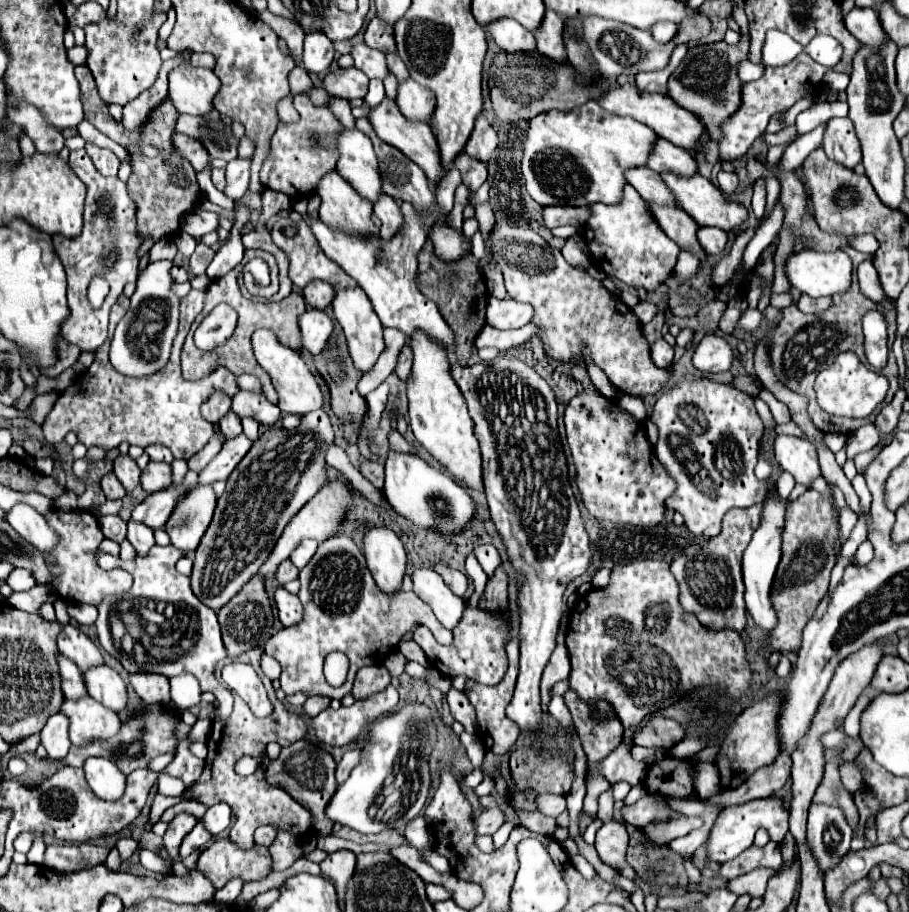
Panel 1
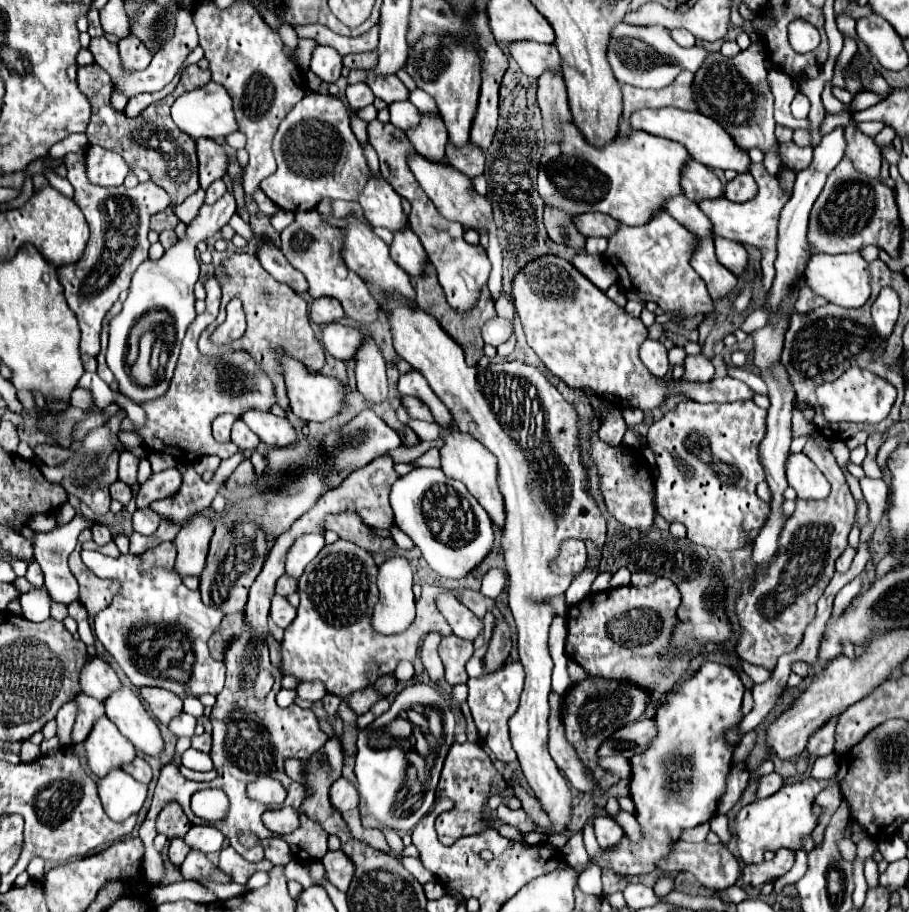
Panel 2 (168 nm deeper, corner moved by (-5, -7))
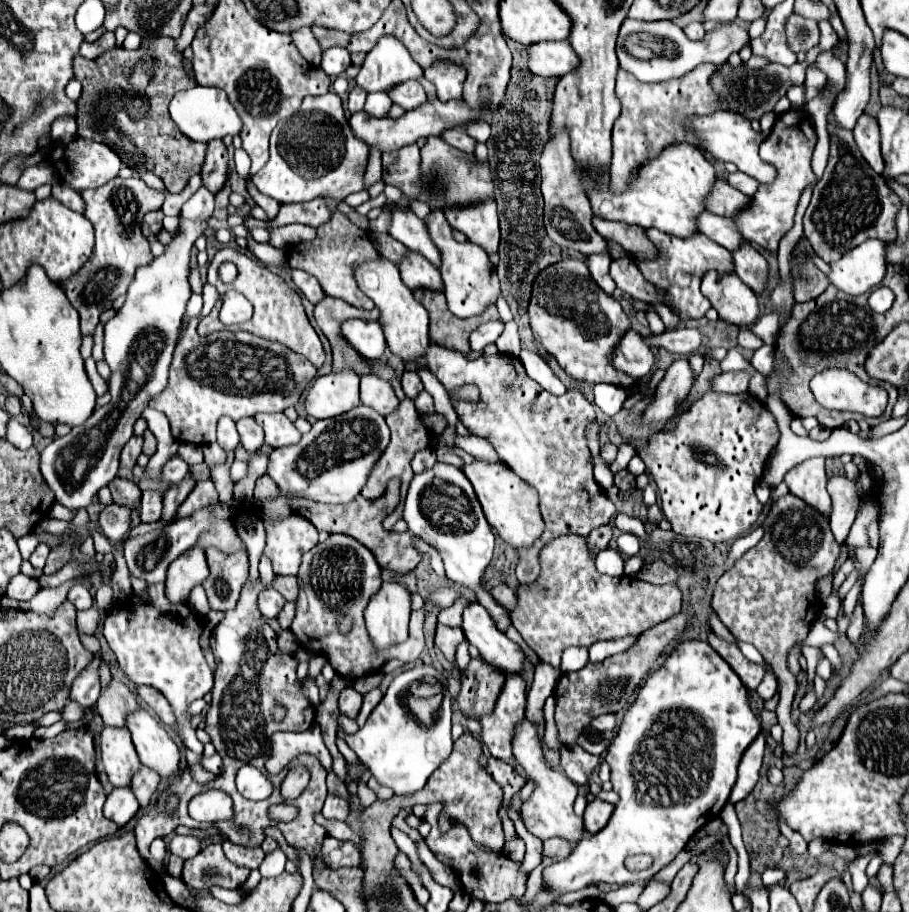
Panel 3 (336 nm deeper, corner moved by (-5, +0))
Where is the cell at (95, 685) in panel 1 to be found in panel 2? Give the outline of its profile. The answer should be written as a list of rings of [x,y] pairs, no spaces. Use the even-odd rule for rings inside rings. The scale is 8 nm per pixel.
[[[121,687],[105,701],[105,713],[139,753],[147,757],[163,753],[163,739],[157,723],[129,687]]]

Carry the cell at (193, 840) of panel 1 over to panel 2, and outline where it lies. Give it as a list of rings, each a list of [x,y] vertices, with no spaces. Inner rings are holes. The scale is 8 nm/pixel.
[[[191,851],[185,859],[185,863],[179,867],[183,879],[187,881],[203,881],[203,879],[209,879],[209,881],[215,881],[215,883],[229,883],[231,877],[223,871],[217,871],[217,865],[213,865],[205,853],[195,853]]]

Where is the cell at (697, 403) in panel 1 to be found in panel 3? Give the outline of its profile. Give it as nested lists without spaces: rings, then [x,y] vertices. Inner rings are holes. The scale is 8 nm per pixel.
[[[709,390],[699,400],[689,404],[683,412],[679,408],[675,428],[661,428],[653,432],[649,442],[639,448],[637,454],[647,464],[647,470],[659,490],[661,510],[677,534],[705,538],[709,542],[727,542],[751,532],[763,512],[763,504],[755,496],[755,484],[763,476],[765,462],[777,446],[777,440],[779,428],[765,402],[757,400],[749,392],[731,396],[715,394]]]

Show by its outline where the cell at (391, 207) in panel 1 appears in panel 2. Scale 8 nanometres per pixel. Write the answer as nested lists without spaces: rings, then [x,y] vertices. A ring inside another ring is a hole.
[[[411,229],[395,233],[391,243],[391,259],[411,277],[421,275],[427,267],[427,253]]]

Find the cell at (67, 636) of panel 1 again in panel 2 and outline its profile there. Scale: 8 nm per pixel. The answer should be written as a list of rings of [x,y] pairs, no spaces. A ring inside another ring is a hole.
[[[91,657],[81,673],[81,693],[103,703],[117,689],[121,689],[121,681],[117,679],[115,671],[99,657]]]

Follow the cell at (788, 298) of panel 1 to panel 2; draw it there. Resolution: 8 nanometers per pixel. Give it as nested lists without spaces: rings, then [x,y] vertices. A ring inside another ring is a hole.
[[[762,307],[752,312],[743,322],[741,330],[747,334],[753,332],[753,330],[764,327],[769,321],[769,313]]]

